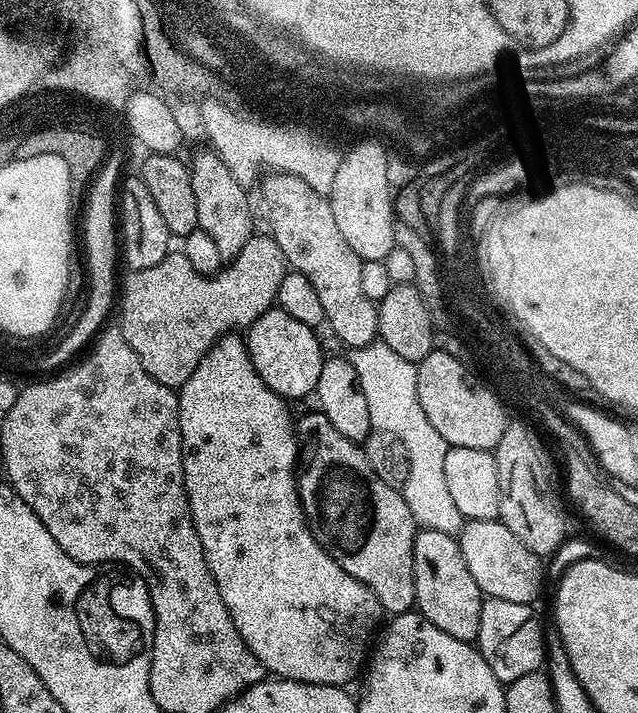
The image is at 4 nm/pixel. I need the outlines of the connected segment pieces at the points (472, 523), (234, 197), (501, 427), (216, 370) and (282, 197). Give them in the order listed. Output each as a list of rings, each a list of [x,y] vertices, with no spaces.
[[[470,520],[458,533],[462,558],[466,558],[466,566],[470,574],[474,574],[474,582],[478,582],[481,593],[485,597],[506,598],[506,602],[522,602],[532,604],[540,596],[540,583],[544,576],[540,573],[541,557],[535,556],[527,546],[524,545],[506,525],[499,520]]]
[[[213,150],[200,153],[190,164],[192,190],[198,210],[198,227],[217,243],[218,252],[227,262],[241,252],[254,235],[252,210],[247,189],[234,178],[228,166]]]
[[[433,350],[426,354],[426,358],[416,365],[418,402],[422,402],[422,410],[426,413],[426,418],[430,418],[430,426],[434,426],[438,434],[442,434],[449,446],[495,449],[508,428],[497,407],[496,395],[476,389],[476,385],[470,383],[464,376],[464,371],[461,371],[462,365],[458,357],[443,350]]]
[[[240,334],[222,336],[220,340],[198,362],[198,370],[190,374],[181,388],[180,397],[180,433],[182,434],[182,466],[184,467],[184,485],[188,495],[188,505],[194,526],[198,530],[198,542],[202,542],[202,554],[206,554],[206,562],[210,566],[210,574],[218,586],[218,594],[222,594],[222,602],[226,602],[226,610],[230,610],[230,618],[242,634],[248,649],[262,662],[265,673],[282,680],[297,680],[307,684],[351,685],[351,680],[361,675],[370,652],[370,645],[381,627],[382,609],[378,598],[358,578],[346,574],[342,566],[314,538],[308,528],[308,520],[304,517],[304,506],[300,501],[300,490],[296,485],[298,467],[298,445],[294,416],[288,413],[289,405],[284,397],[274,394],[262,378],[258,378],[258,370],[254,370],[254,362],[250,362],[250,354],[245,337]]]
[[[278,172],[263,177],[264,184],[264,208],[268,211],[268,224],[270,235],[282,246],[282,254],[288,262],[291,271],[301,272],[314,285],[318,293],[318,299],[322,302],[324,319],[327,327],[332,327],[332,332],[348,347],[355,350],[373,343],[378,336],[378,314],[377,305],[368,298],[362,290],[362,268],[364,261],[350,245],[346,238],[342,238],[338,230],[338,222],[334,222],[334,210],[327,195],[320,195],[306,184],[300,177],[292,176],[290,173]]]

